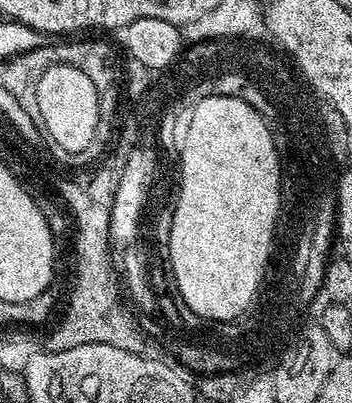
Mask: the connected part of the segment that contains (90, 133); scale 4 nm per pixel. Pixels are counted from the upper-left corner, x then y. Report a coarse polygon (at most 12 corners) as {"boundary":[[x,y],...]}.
{"boundary":[[78,65],[36,84],[43,132],[68,155],[92,149],[100,96]]}

